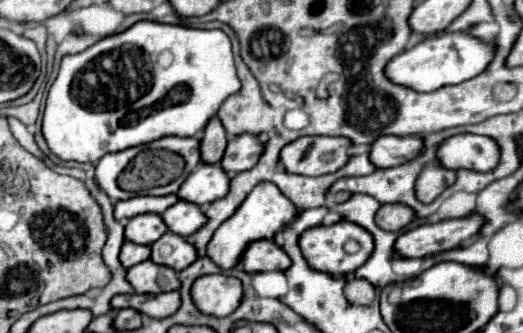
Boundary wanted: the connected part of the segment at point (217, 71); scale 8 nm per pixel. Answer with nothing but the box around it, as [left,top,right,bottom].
[42,20,240,164]

